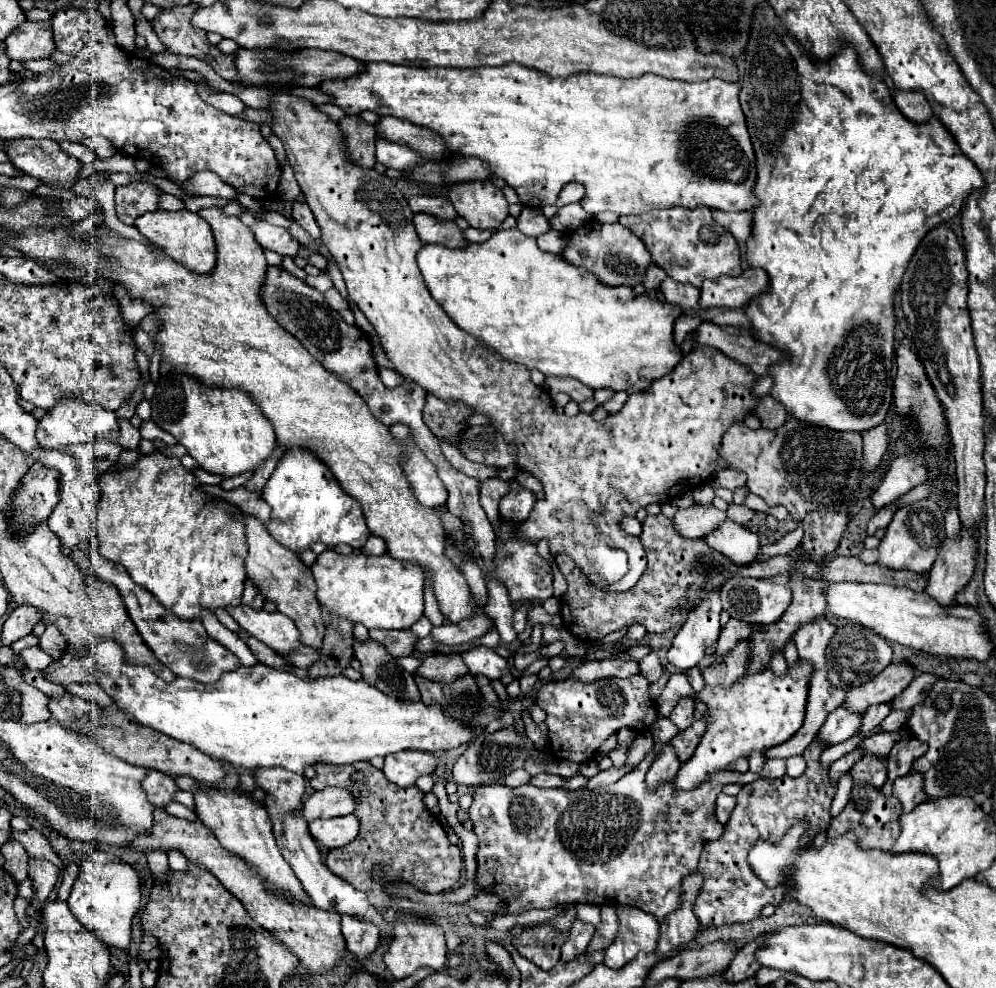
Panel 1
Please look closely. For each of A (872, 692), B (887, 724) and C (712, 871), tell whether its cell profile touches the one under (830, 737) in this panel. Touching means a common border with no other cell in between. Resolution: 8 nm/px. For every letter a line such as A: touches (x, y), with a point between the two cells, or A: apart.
A: touches (849, 710)
B: apart
C: touches (819, 742)

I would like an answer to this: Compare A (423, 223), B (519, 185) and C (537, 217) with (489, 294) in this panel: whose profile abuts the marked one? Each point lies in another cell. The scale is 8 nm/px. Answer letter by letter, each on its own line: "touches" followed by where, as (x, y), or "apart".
A: touches (445, 244)
B: apart
C: touches (525, 233)

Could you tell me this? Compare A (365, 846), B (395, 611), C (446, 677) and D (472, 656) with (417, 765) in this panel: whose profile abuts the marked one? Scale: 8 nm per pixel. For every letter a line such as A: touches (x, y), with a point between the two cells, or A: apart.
A: touches (394, 783)
B: apart
C: apart
D: apart

